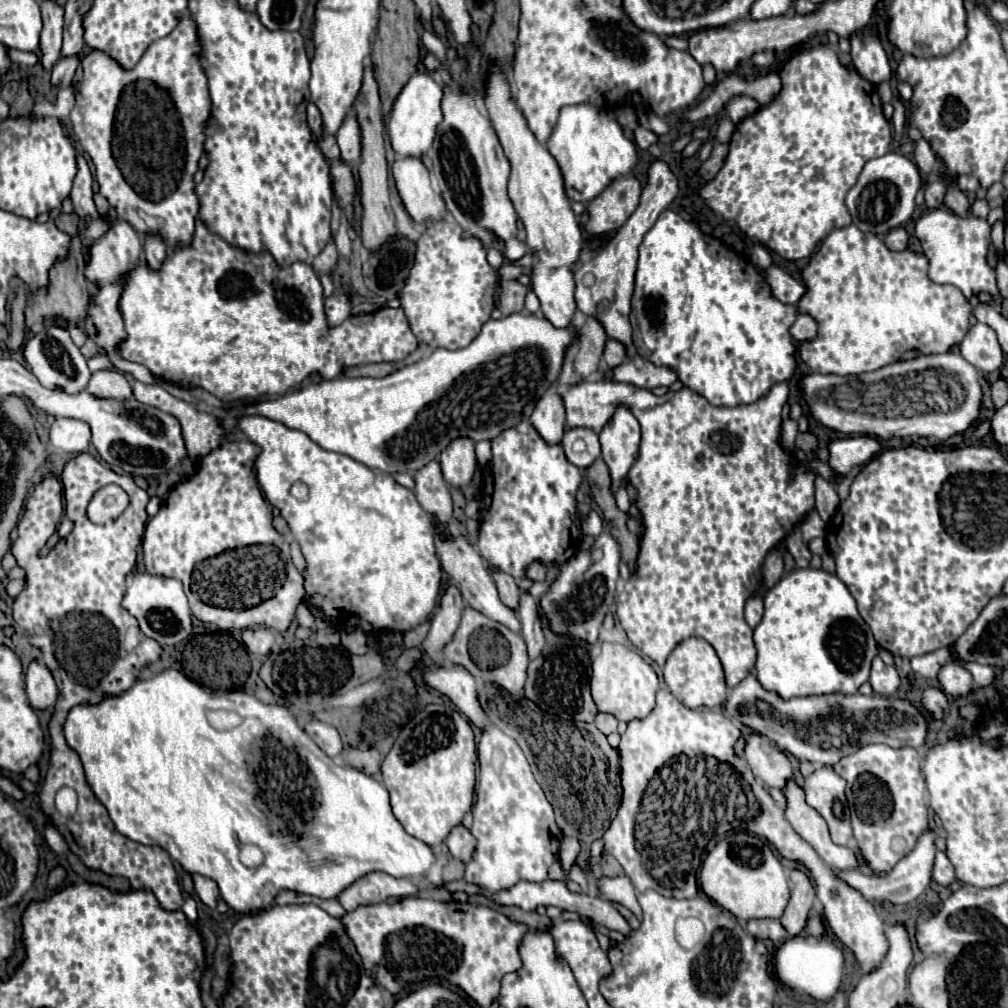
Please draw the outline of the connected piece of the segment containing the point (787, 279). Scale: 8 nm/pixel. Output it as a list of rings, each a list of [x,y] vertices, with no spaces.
[[[772,266],[766,270],[768,274],[768,284],[772,286],[772,294],[780,298],[780,302],[788,304],[798,304],[798,300],[806,294],[806,286],[798,280],[794,280],[790,274],[780,270],[778,266]]]

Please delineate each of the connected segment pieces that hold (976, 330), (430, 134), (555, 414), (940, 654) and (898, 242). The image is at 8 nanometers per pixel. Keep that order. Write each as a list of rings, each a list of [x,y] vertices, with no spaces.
[[[976,324],[968,330],[960,344],[962,356],[976,368],[984,372],[1000,370],[1004,364],[1004,352],[998,344],[996,332],[988,324]]]
[[[420,72],[414,74],[404,90],[400,92],[400,98],[396,98],[392,106],[392,118],[388,118],[388,130],[390,130],[390,140],[392,148],[398,156],[422,156],[424,152],[430,150],[434,138],[436,138],[436,128],[442,122],[442,84],[430,74],[430,72]]]
[[[558,382],[550,384],[550,388],[536,402],[536,408],[530,416],[530,424],[538,430],[538,434],[548,444],[558,444],[564,434],[566,410],[564,410],[564,400],[558,392],[558,386],[560,386]]]
[[[950,648],[916,656],[912,658],[912,672],[922,678],[936,678],[940,666],[944,666],[948,660],[950,660]]]
[[[900,226],[900,228],[896,228],[896,230],[890,230],[884,242],[886,242],[886,246],[888,246],[890,250],[900,252],[900,250],[904,250],[906,244],[908,244],[908,234],[906,234],[906,230]]]

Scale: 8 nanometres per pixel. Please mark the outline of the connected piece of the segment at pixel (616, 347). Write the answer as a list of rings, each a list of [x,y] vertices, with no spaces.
[[[608,340],[606,350],[604,350],[604,360],[608,366],[618,366],[628,358],[628,350],[622,342],[618,340]]]

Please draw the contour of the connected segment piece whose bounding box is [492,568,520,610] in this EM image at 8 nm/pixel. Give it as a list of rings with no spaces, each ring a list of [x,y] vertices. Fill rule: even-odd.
[[[494,568],[494,570],[492,570],[492,578],[494,578],[496,588],[498,588],[498,592],[500,592],[500,600],[502,600],[506,606],[510,606],[512,610],[516,610],[520,590],[518,590],[518,586],[516,586],[514,578],[512,578],[510,574],[506,574],[506,572],[502,572],[502,570],[498,570],[498,568]]]

